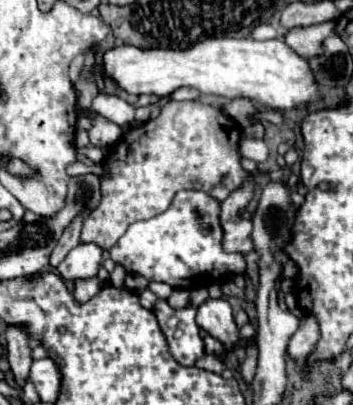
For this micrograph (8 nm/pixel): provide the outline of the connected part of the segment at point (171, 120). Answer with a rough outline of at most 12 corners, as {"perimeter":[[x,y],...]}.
{"perimeter":[[167,100],[107,152],[81,244],[251,176],[219,106]]}

